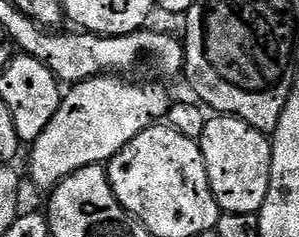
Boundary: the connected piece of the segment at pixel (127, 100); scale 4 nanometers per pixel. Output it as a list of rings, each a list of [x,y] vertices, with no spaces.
[[[108,72],[70,85],[55,116],[51,116],[51,124],[43,128],[43,136],[31,143],[30,180],[49,192],[79,168],[108,164],[139,132],[160,123],[168,115],[171,97],[161,86],[164,85],[153,80],[140,82]]]

